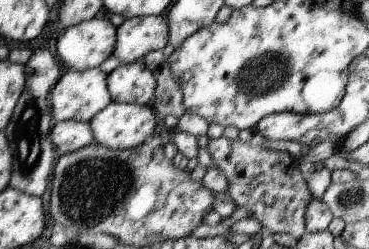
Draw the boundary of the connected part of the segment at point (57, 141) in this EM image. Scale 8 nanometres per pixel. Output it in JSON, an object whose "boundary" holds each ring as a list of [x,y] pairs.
{"boundary":[[[75,120],[56,122],[51,129],[50,138],[56,160],[62,155],[94,143],[88,122]]]}

